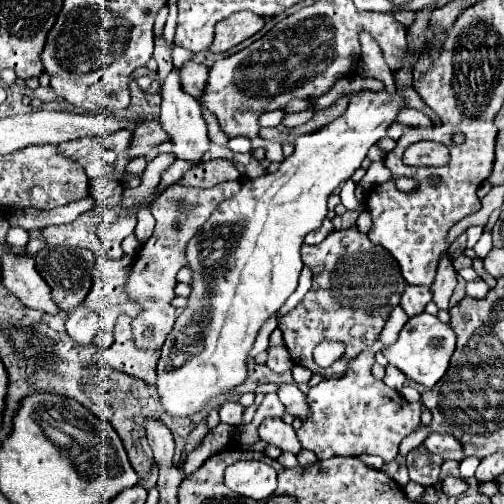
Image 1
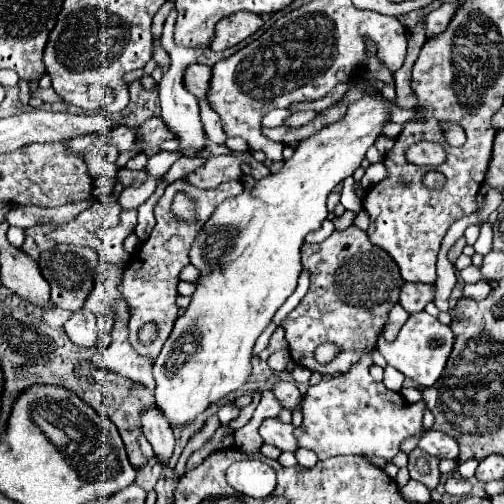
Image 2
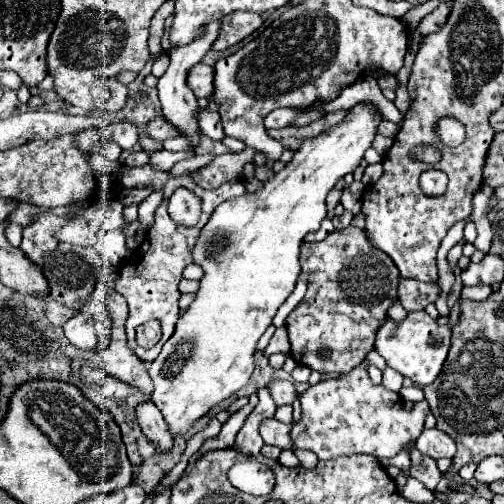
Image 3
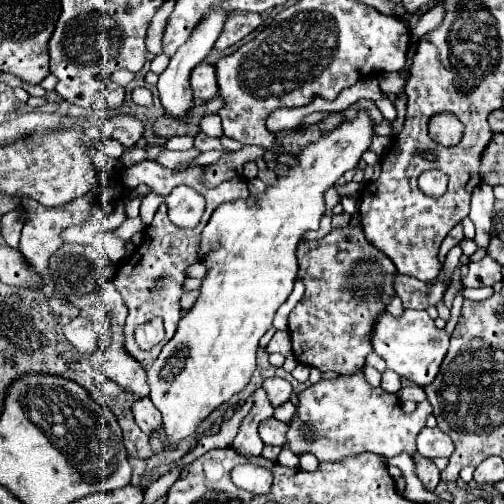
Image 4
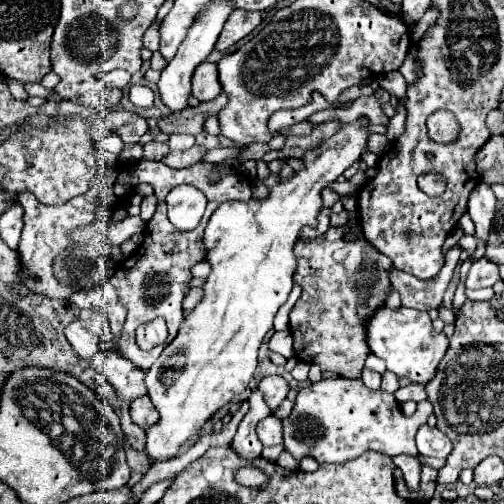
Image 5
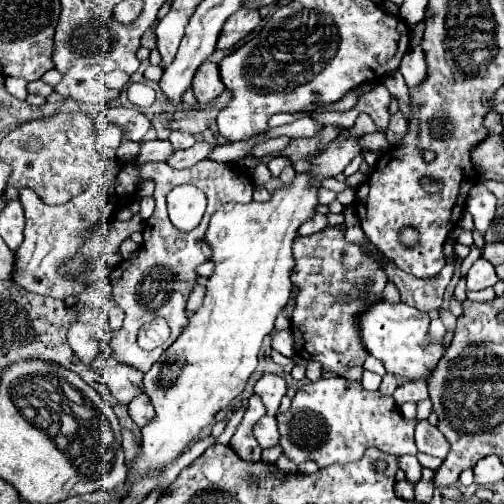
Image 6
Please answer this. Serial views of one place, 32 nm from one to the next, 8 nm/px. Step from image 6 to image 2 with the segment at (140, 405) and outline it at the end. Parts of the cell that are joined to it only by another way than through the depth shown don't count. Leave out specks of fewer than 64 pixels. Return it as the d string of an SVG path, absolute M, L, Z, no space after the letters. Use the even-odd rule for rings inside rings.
M152 406L140 410L140 422L142 422L144 436L152 444L156 456L162 462L166 462L174 450L174 432L172 432L170 424L162 416L162 412L158 408L152 408Z

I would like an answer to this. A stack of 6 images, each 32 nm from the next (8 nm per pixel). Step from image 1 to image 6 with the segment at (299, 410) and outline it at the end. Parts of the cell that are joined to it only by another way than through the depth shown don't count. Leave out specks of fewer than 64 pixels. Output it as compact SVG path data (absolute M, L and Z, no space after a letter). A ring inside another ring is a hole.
M264 374L260 380L254 384L254 394L260 396L260 400L266 406L266 414L274 416L280 408L280 400L286 394L286 382L282 376L276 374Z

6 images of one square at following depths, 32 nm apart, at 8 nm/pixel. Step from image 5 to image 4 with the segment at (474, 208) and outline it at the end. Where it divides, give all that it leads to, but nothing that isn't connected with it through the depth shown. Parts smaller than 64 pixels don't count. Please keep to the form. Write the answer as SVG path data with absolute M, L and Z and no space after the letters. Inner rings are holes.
M482 182L476 187L471 196L470 202L470 220L476 226L476 244L486 248L490 240L490 224L492 224L492 212L494 212L494 194L492 186Z

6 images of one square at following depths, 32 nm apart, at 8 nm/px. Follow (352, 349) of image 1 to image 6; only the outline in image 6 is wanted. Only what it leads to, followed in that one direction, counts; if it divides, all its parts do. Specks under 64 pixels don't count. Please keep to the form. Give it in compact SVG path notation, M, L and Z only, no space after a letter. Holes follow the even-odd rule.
M344 224L326 226L322 232L306 238L298 236L292 250L296 260L290 276L296 288L296 308L292 312L296 354L308 360L318 360L326 372L360 382L362 364L368 354L356 340L356 324L352 324L352 316L356 316L356 308L360 308L360 304L382 298L388 278L384 276L380 262L364 256L360 246L346 242Z

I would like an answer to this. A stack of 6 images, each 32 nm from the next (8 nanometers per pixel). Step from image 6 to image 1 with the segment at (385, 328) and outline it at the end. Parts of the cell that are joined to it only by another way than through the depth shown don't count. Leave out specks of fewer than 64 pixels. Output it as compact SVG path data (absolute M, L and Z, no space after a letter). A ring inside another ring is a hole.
M422 312L422 314L408 318L398 340L392 346L382 348L382 354L386 356L388 364L402 370L406 374L406 378L410 378L426 388L432 388L444 376L444 372L448 368L448 360L454 352L454 346L456 346L456 334L452 332L450 324L442 324L436 316Z

